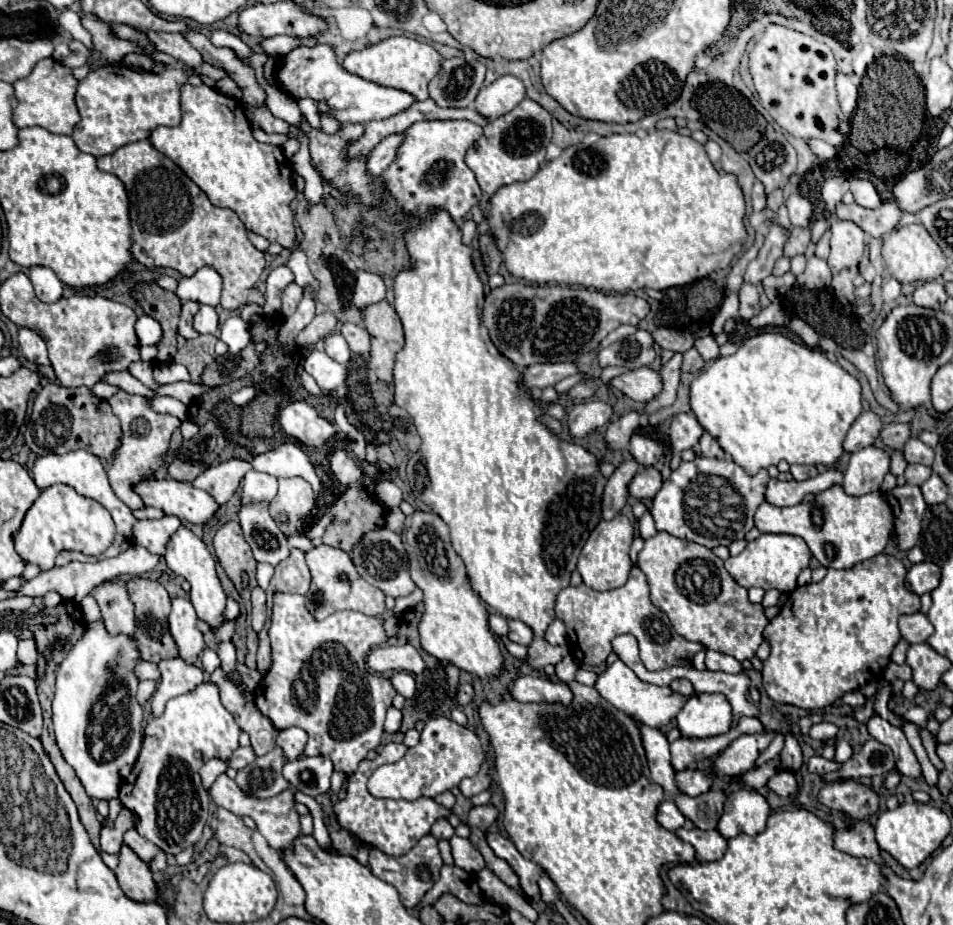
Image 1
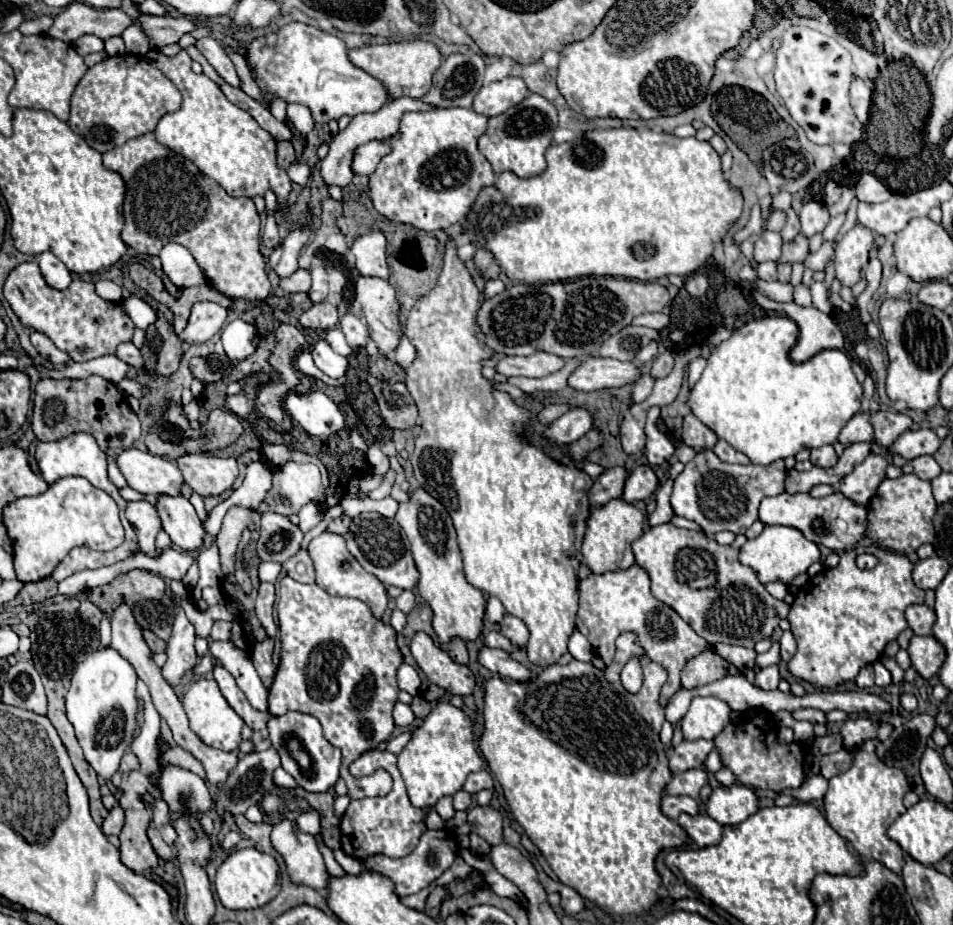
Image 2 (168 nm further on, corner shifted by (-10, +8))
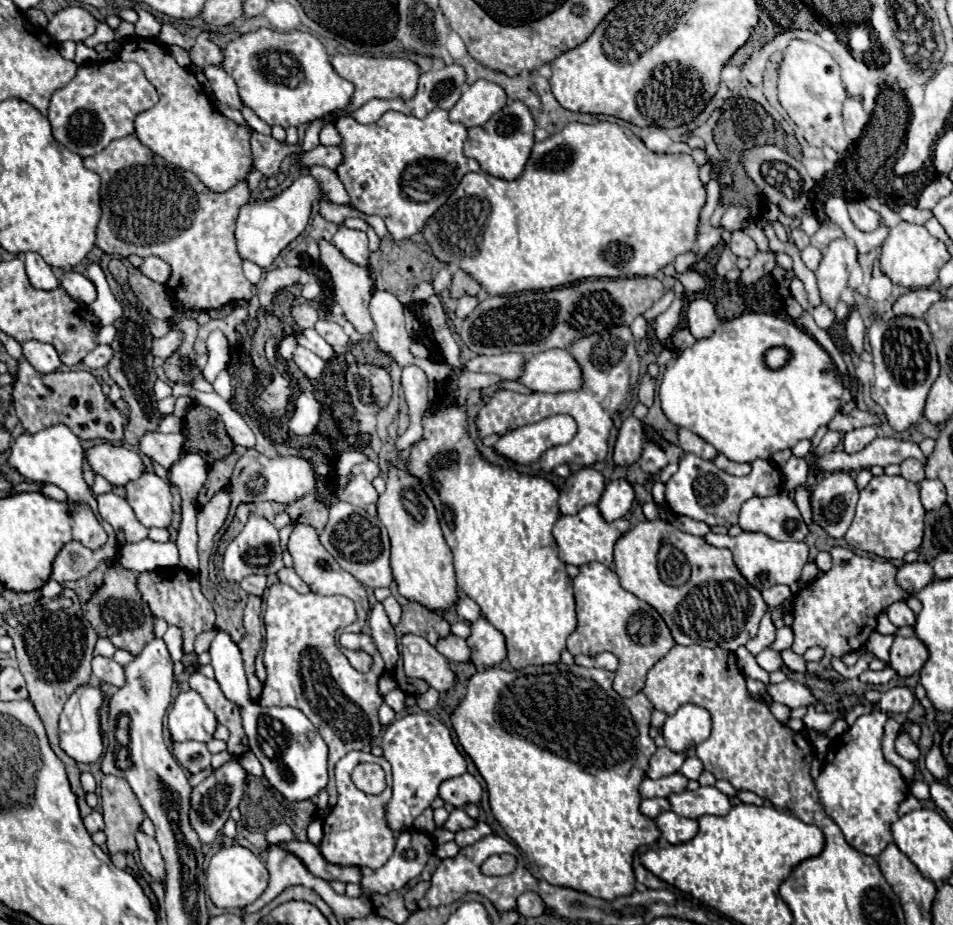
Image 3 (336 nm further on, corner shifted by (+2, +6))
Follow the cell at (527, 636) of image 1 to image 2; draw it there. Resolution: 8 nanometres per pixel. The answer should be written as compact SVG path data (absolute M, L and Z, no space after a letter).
M506 615L506 617L504 617L504 621L500 623L500 631L502 631L516 647L520 647L520 649L526 647L528 637L530 637L528 627L524 625L524 621L520 621L518 617L512 617L512 615Z

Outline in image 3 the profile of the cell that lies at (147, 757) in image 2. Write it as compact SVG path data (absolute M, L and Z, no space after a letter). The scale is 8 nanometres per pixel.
M95 656L91 661L92 675L100 681L106 681L110 685L122 687L124 685L124 667L120 667L118 663L114 663L112 659L106 657Z

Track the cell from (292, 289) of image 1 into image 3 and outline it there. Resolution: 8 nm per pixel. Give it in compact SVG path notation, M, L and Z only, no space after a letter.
M276 267L270 269L262 281L262 285L258 287L258 297L260 297L260 305L268 307L276 295L276 291L290 287L294 283L298 283L300 271L298 267Z

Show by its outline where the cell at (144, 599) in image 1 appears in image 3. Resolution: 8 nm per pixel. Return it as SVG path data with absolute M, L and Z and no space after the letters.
M108 559L100 563L90 575L78 581L68 581L62 583L64 587L70 587L76 591L82 603L84 617L92 623L94 631L98 637L106 637L112 641L114 647L126 649L132 655L138 655L146 643L154 639L152 627L154 627L154 617L146 603L140 597L140 591L136 589L136 575L122 567L118 559Z

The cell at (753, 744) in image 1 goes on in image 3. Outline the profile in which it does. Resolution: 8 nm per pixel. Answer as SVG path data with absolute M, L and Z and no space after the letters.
M688 755L686 757L686 761L684 761L684 765L680 767L680 773L684 775L684 777L688 777L688 779L698 779L700 777L700 773L704 771L704 767L702 767L702 763L700 763L700 759L694 755Z

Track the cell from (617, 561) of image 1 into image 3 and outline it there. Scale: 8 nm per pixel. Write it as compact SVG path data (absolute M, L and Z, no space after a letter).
M588 505L576 515L570 517L560 517L554 525L554 539L558 545L558 555L564 563L572 563L576 567L598 561L604 563L606 567L612 567L614 557L612 557L612 547L618 541L620 535L624 535L630 529L630 523L626 519L616 519L612 523L604 521L596 505Z

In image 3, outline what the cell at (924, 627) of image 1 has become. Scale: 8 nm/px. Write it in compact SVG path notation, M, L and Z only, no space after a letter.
M892 603L892 607L888 607L888 619L896 627L904 627L904 625L914 625L916 623L916 615L910 611L910 607L906 603Z

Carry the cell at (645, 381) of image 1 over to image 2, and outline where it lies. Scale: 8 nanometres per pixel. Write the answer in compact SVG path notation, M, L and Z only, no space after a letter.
M588 357L572 373L568 385L578 391L598 391L610 387L624 387L636 383L642 377L642 371L632 361Z

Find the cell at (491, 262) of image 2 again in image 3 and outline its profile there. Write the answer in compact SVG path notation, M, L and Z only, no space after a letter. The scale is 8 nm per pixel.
M454 271L452 275L452 285L450 285L450 297L452 299L460 299L462 295L478 295L482 287L464 271Z

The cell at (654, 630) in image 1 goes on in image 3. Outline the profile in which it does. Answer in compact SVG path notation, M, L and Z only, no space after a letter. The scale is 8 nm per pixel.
M586 563L574 577L574 599L578 627L568 637L572 655L594 655L610 651L618 657L620 667L614 675L614 691L620 697L632 697L642 691L648 669L664 657L676 643L656 609L622 589L618 575L602 563Z

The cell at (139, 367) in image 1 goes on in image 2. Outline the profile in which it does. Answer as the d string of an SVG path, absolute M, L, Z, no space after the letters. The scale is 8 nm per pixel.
M122 343L116 349L116 357L120 357L124 363L140 369L144 365L144 357L140 357L140 349L134 347L134 343Z

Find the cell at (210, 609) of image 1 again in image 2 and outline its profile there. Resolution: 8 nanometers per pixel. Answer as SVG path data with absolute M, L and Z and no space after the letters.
M162 495L158 505L158 515L162 519L164 531L170 535L172 543L186 553L200 553L204 545L204 525L198 519L192 503L178 495Z

